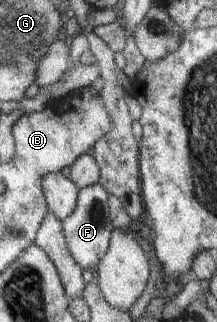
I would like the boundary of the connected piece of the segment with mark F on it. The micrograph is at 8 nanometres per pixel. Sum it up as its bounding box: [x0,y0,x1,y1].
[62,182,115,271]

